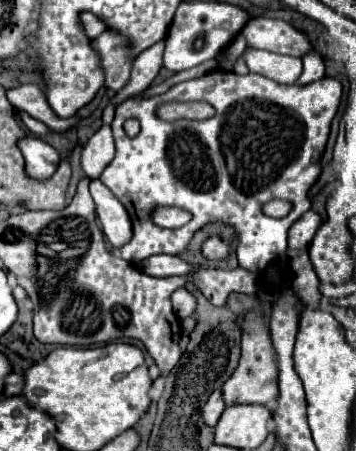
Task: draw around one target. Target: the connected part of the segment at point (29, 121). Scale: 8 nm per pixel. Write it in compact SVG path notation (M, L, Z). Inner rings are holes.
M20 111L18 115L20 115L20 121L26 125L26 129L28 129L30 133L34 133L34 135L38 135L38 137L42 137L42 135L48 135L48 133L50 133L50 129L48 129L42 121L38 121L38 119L30 117L26 111Z

